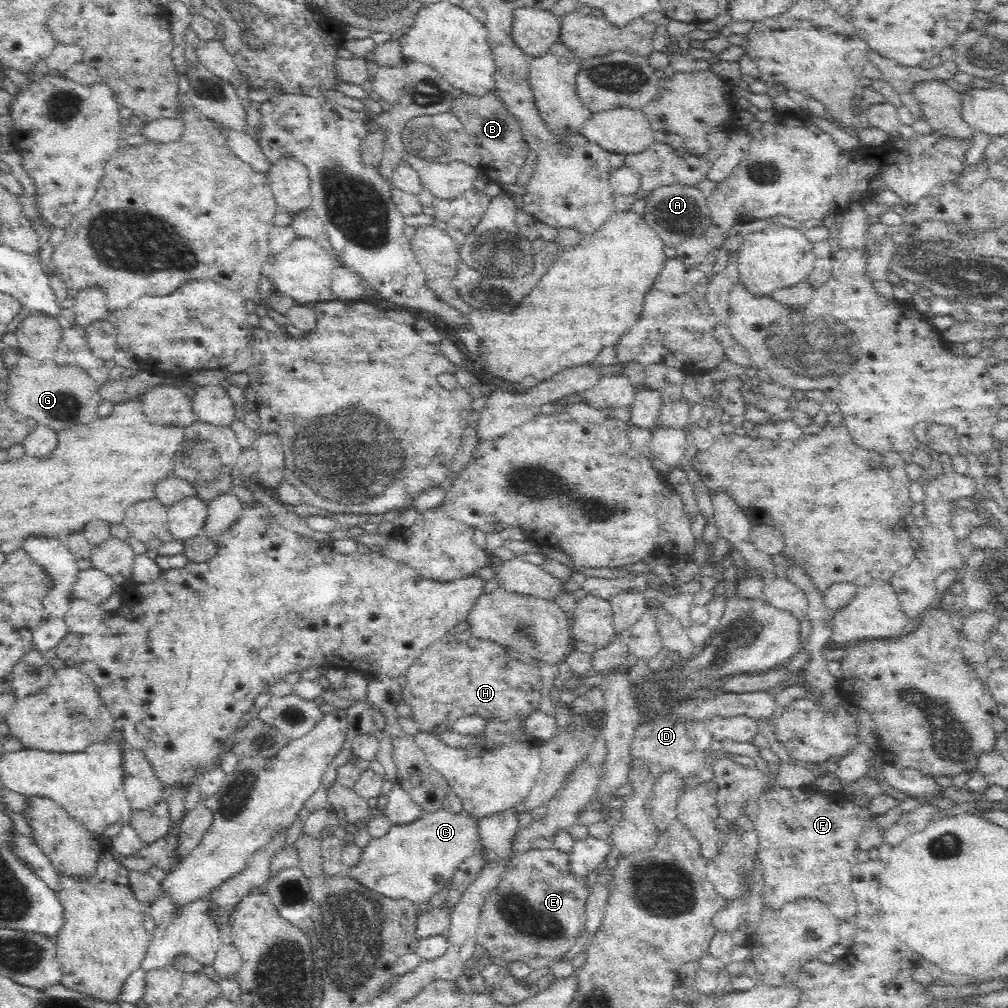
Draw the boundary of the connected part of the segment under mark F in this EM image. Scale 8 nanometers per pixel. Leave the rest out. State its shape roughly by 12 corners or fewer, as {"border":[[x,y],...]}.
{"border":[[768,788],[764,909],[818,898],[857,914],[856,840],[871,814],[841,790]]}

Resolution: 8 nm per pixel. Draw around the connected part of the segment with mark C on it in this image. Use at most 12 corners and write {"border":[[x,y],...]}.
{"border":[[440,808],[392,825],[346,871],[426,904],[480,846],[479,820]]}

